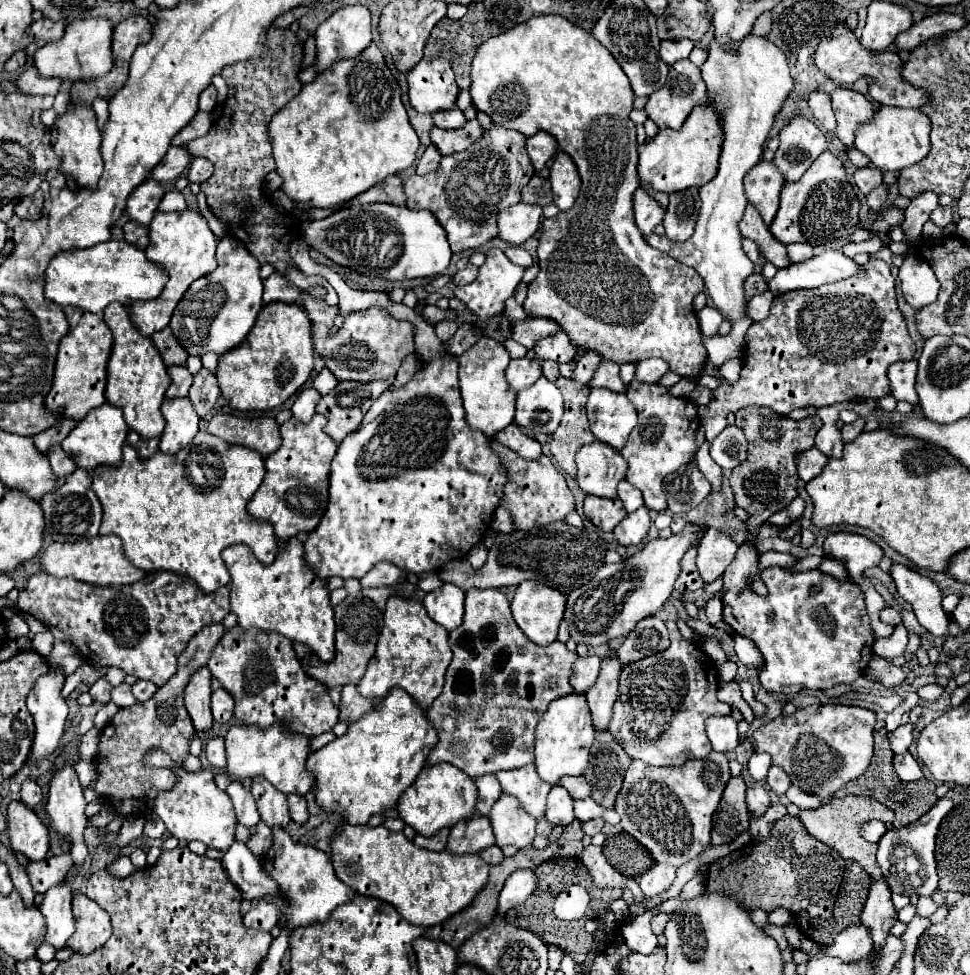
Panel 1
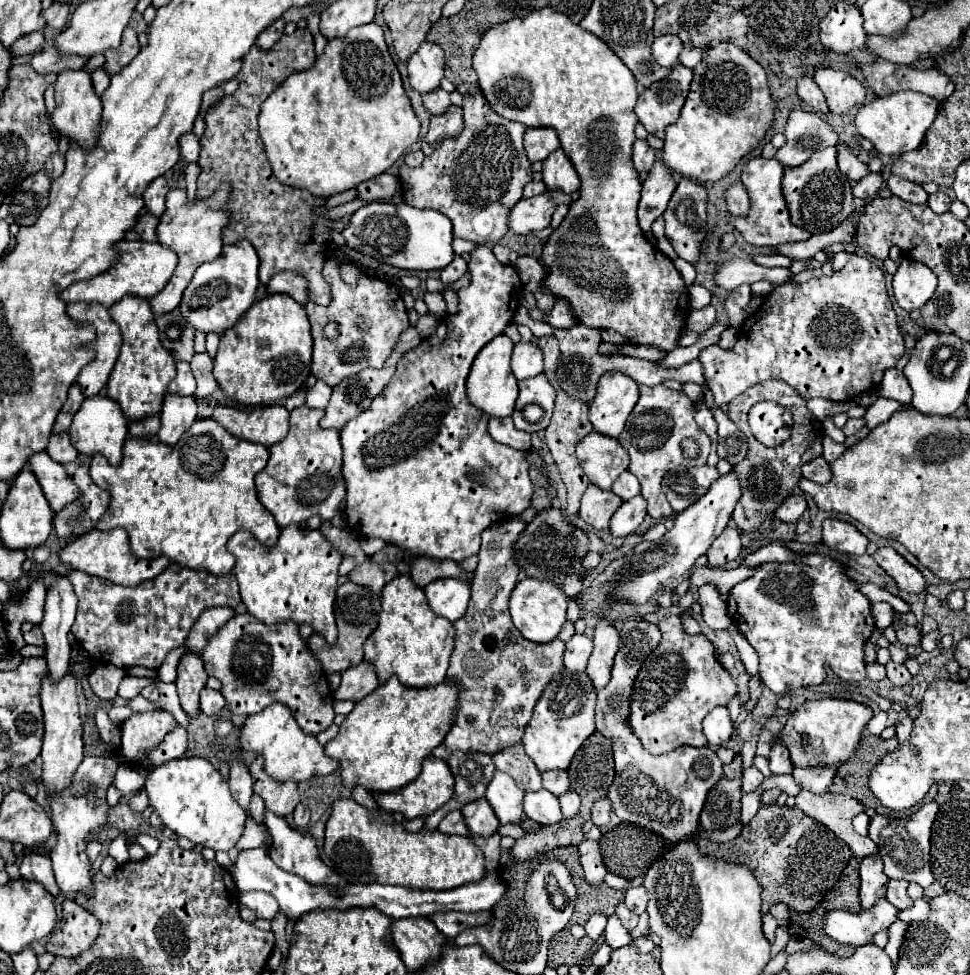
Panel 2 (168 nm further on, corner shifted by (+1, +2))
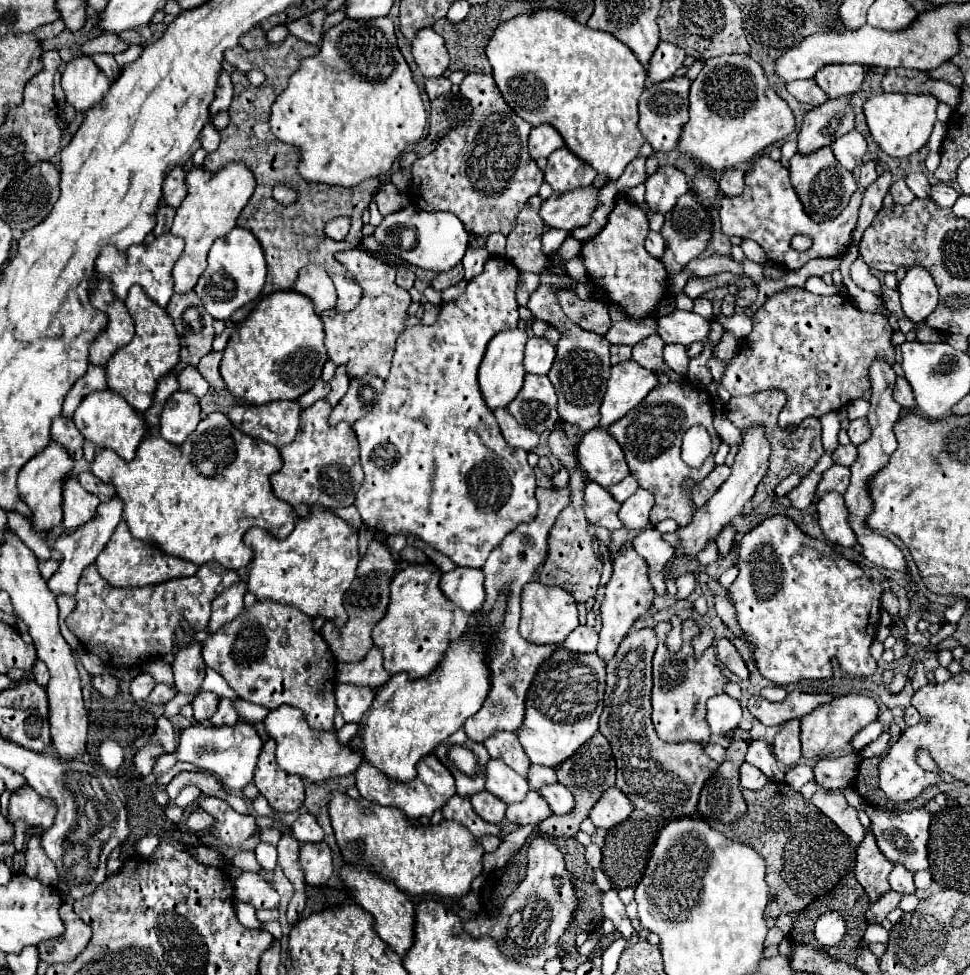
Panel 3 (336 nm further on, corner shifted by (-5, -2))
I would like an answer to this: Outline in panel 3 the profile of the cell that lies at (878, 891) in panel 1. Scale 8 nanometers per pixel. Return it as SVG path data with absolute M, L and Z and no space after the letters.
M867 831L857 847L857 881L867 891L871 901L879 899L883 893L887 893L887 889L891 889L887 881L891 869L893 863L887 861L875 843L875 837L871 831Z

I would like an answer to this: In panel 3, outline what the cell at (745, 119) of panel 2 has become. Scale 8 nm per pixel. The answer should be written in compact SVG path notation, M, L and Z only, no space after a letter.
M723 55L707 59L699 77L691 83L689 95L689 121L683 127L683 135L679 139L679 151L683 159L699 159L715 171L723 171L727 167L737 167L749 163L759 151L785 139L795 129L795 115L789 105L771 89L767 77L759 63L755 63L749 55Z

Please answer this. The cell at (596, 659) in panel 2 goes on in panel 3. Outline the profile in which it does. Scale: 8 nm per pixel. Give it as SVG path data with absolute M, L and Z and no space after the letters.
M627 541L619 547L613 559L611 581L605 587L605 599L601 603L601 631L599 631L599 647L597 647L597 653L601 659L607 661L611 659L611 655L615 655L621 639L631 629L633 621L651 609L653 599L655 599L655 591L647 577L647 563L643 557L637 555L631 541Z

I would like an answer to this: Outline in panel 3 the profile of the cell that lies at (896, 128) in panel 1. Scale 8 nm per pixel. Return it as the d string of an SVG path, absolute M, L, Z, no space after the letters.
M881 93L869 97L863 111L873 141L891 157L909 157L927 143L933 131L937 121L937 99L929 93Z

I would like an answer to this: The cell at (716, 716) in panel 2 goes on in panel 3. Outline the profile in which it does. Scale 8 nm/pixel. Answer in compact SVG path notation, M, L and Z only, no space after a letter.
M721 693L707 701L707 723L713 735L727 735L737 729L741 719L741 705L737 699Z

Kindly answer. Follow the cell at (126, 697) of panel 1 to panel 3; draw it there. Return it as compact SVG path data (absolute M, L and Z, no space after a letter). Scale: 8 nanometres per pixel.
M141 673L131 681L131 695L135 701L145 701L155 687L155 679L149 673Z

